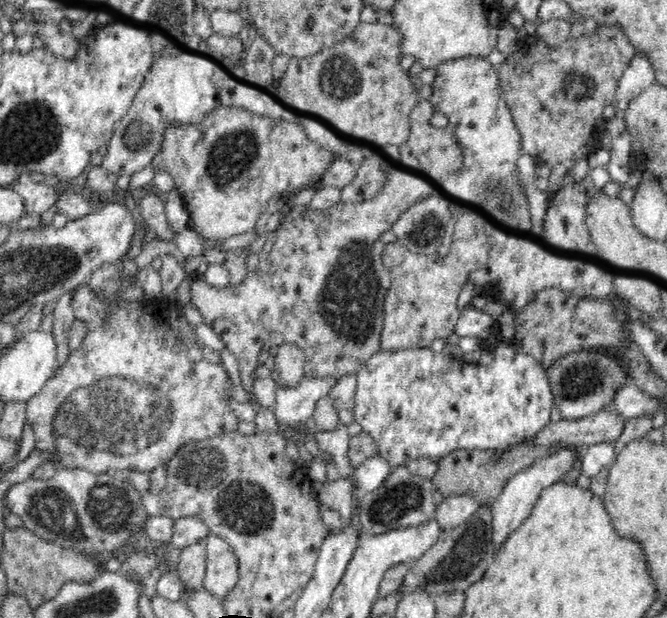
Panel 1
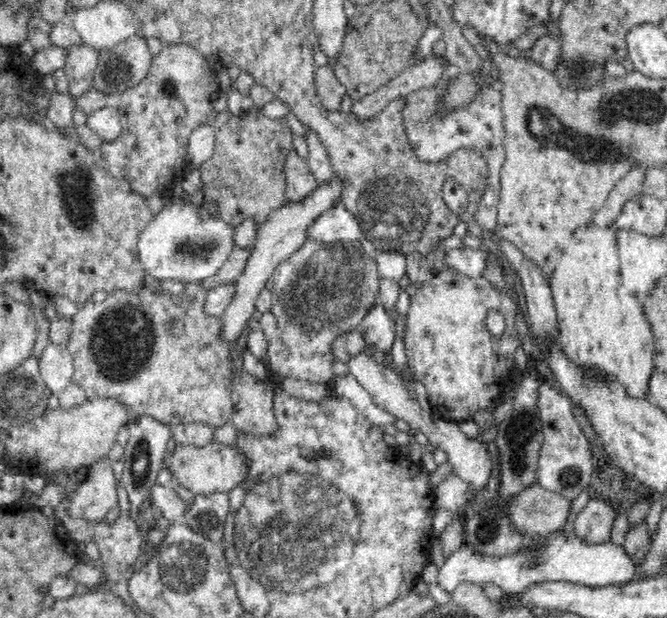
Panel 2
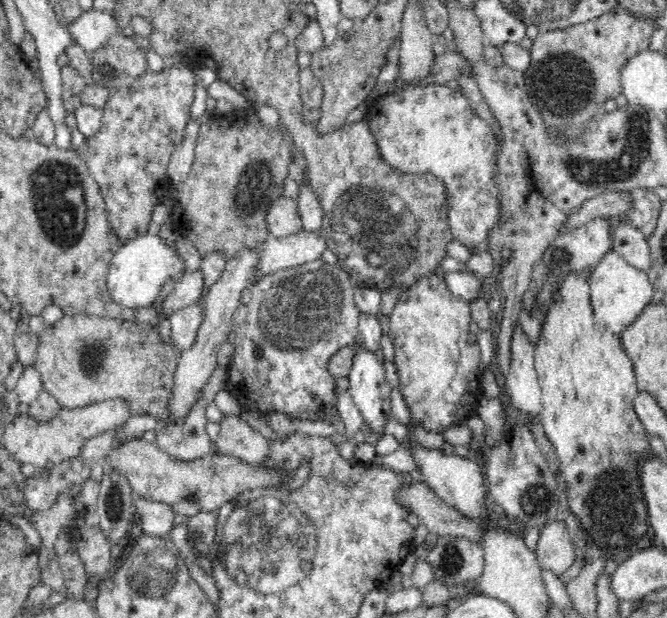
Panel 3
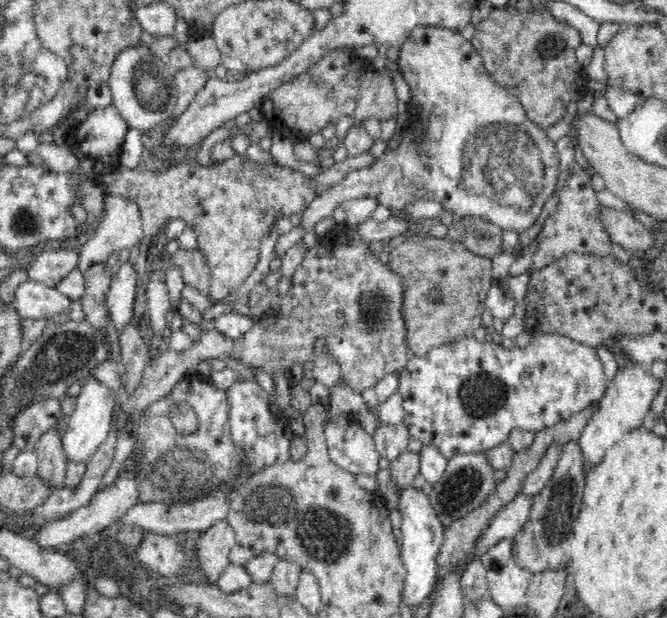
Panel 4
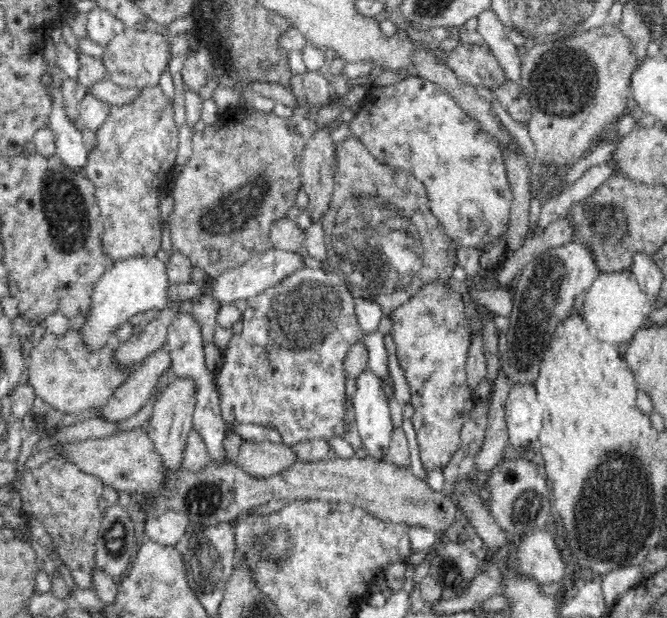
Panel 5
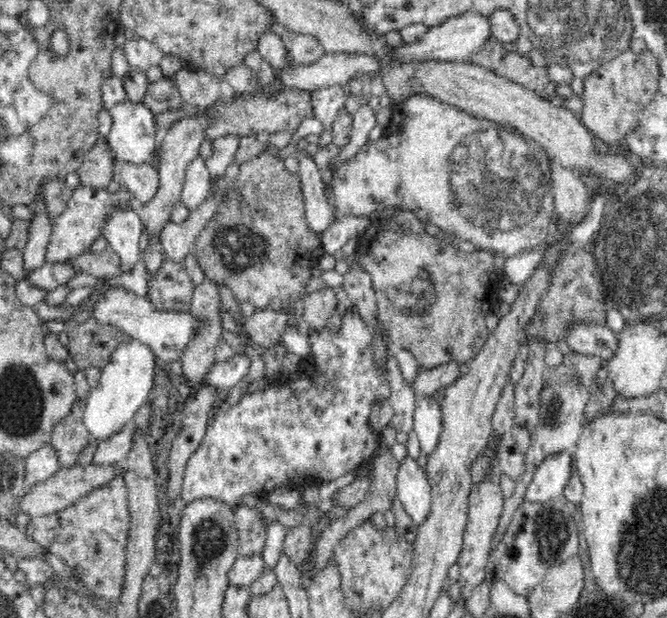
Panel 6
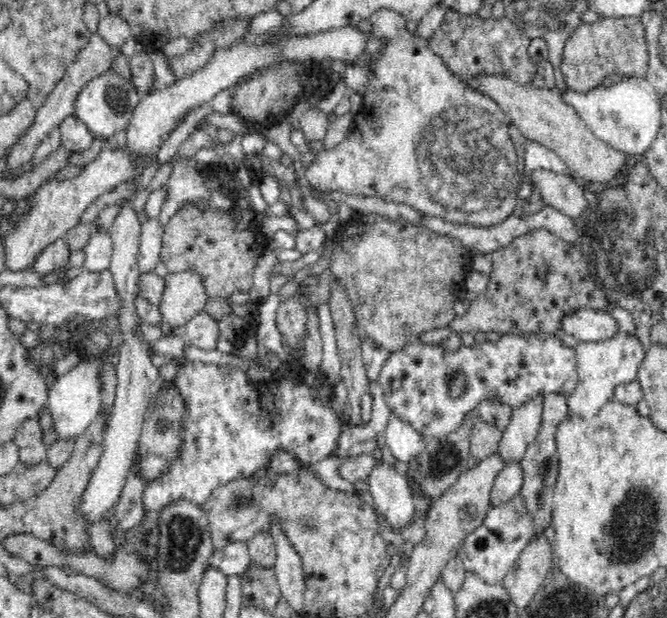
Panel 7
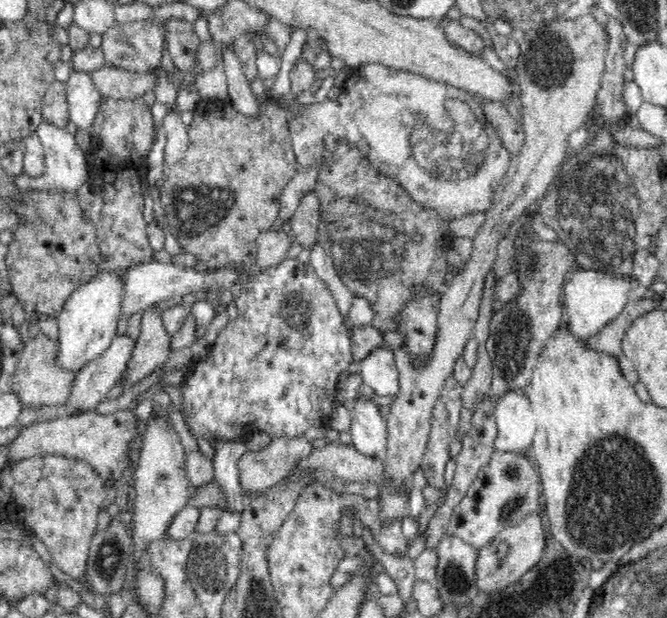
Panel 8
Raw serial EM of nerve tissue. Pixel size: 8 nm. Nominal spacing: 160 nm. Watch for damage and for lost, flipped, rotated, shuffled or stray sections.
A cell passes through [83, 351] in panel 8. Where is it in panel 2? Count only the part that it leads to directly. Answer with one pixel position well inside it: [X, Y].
[181, 242]

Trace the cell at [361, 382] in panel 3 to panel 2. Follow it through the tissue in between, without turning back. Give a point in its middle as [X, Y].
[380, 328]

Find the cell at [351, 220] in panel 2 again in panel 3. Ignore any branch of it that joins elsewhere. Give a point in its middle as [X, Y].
[278, 254]

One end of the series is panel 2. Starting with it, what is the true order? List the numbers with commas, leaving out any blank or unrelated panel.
2, 3, 5, 8, 6, 7, 4, 1

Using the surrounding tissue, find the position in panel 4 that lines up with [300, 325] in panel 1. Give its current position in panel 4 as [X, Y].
[336, 350]

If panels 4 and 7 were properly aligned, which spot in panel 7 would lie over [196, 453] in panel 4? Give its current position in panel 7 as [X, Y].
[173, 453]

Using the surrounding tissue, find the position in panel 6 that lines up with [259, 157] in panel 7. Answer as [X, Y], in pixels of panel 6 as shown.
[290, 177]

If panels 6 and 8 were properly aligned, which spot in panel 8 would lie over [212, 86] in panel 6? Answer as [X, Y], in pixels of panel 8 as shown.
[168, 46]

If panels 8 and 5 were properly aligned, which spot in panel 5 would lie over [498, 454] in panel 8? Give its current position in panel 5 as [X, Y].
[504, 473]

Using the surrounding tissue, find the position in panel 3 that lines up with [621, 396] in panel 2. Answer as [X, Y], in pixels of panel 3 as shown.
[596, 412]

